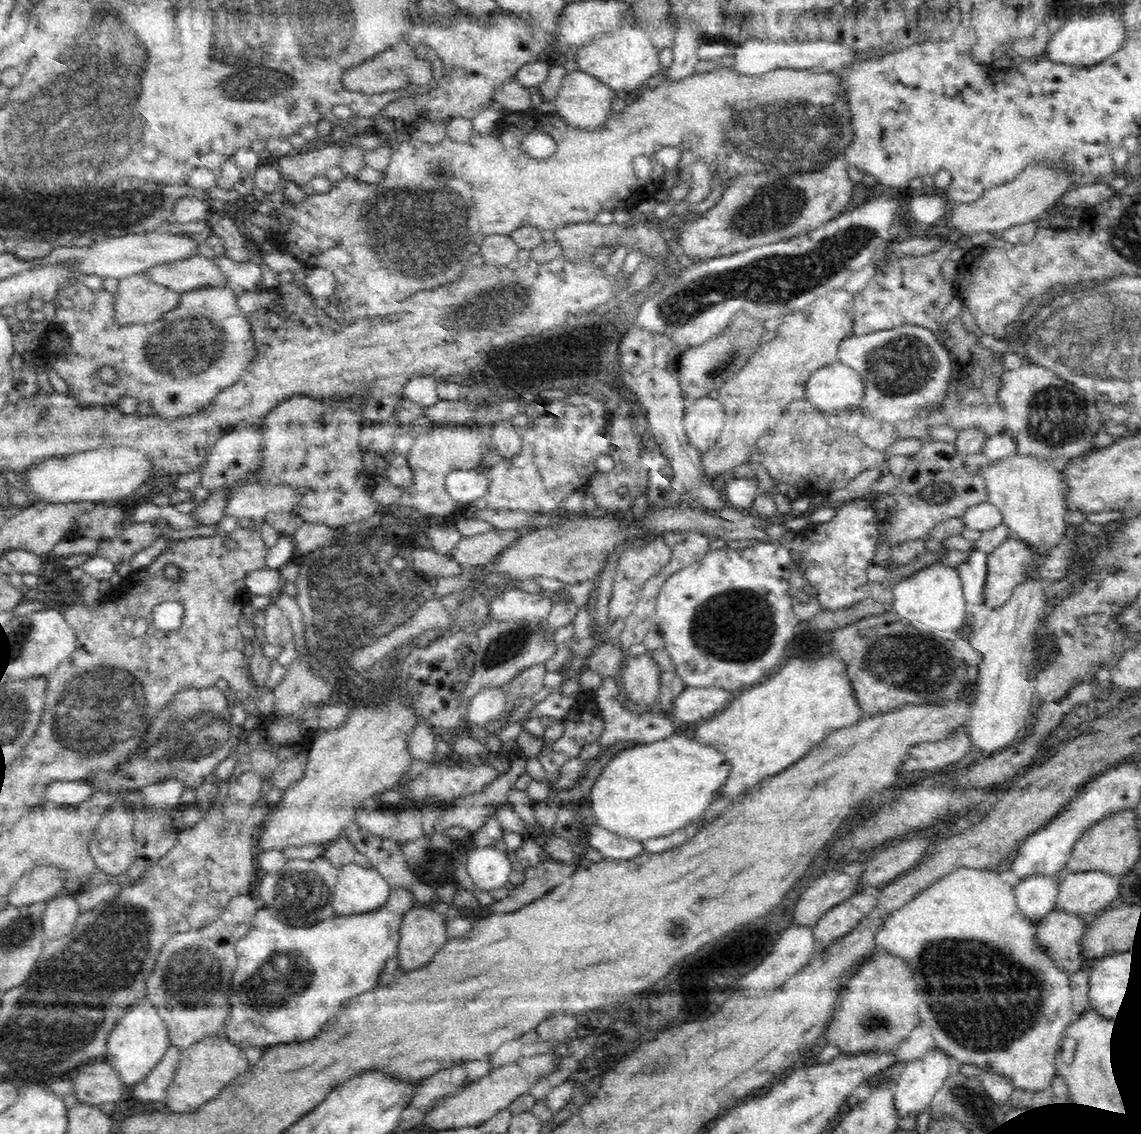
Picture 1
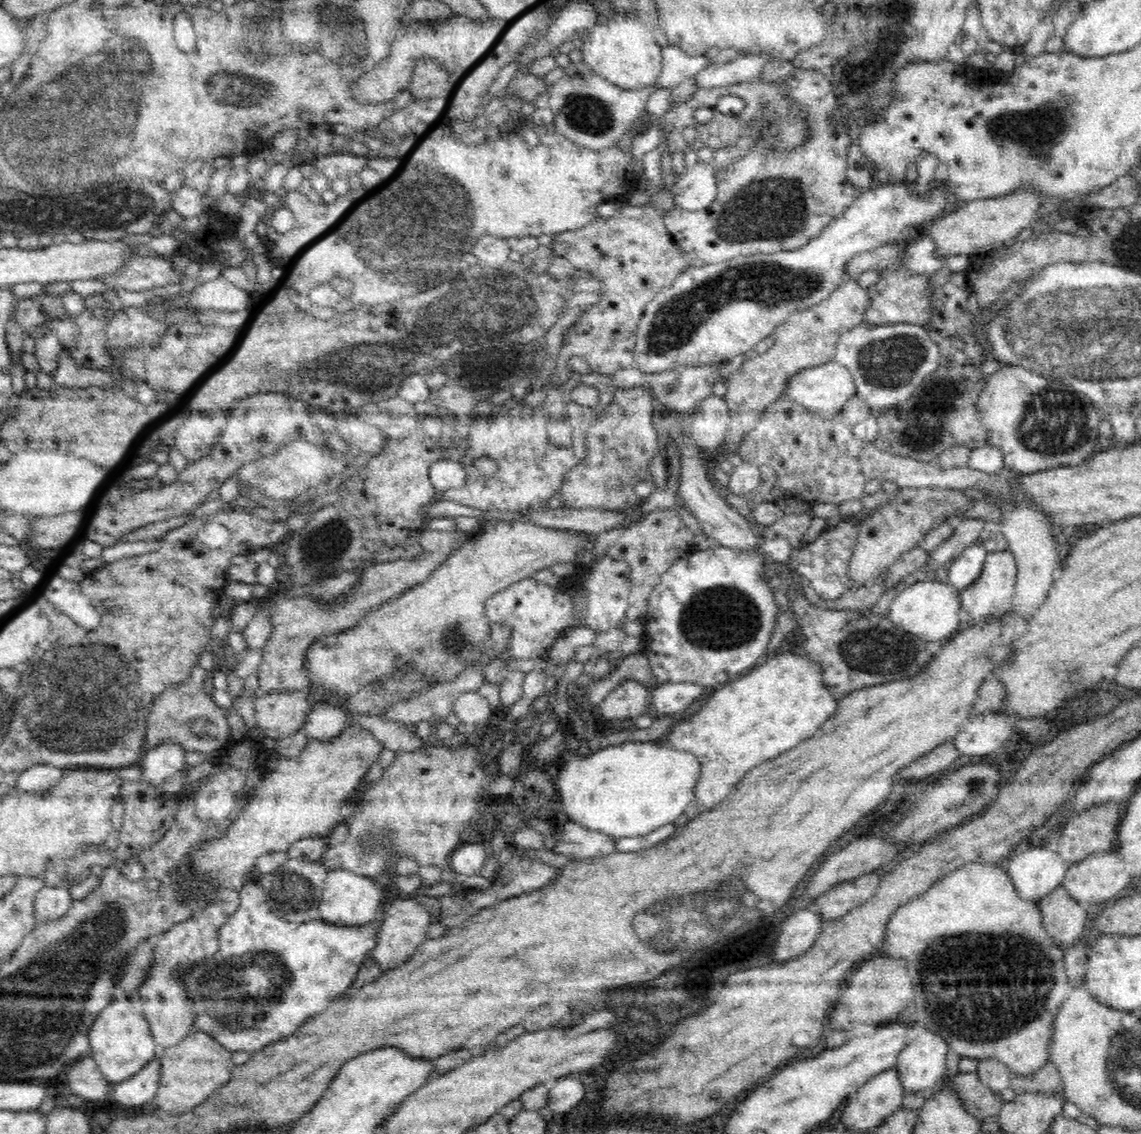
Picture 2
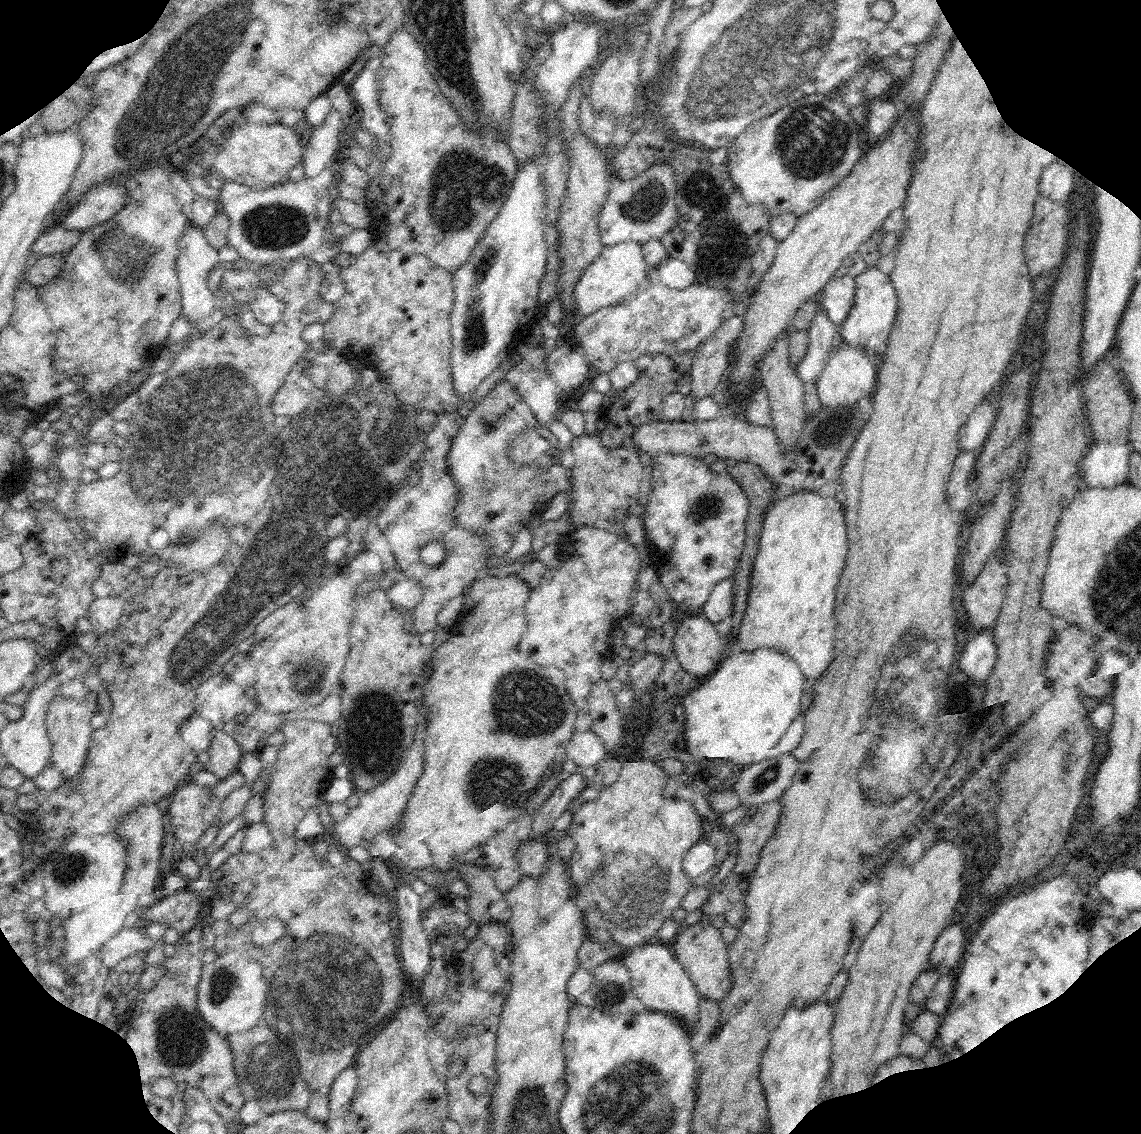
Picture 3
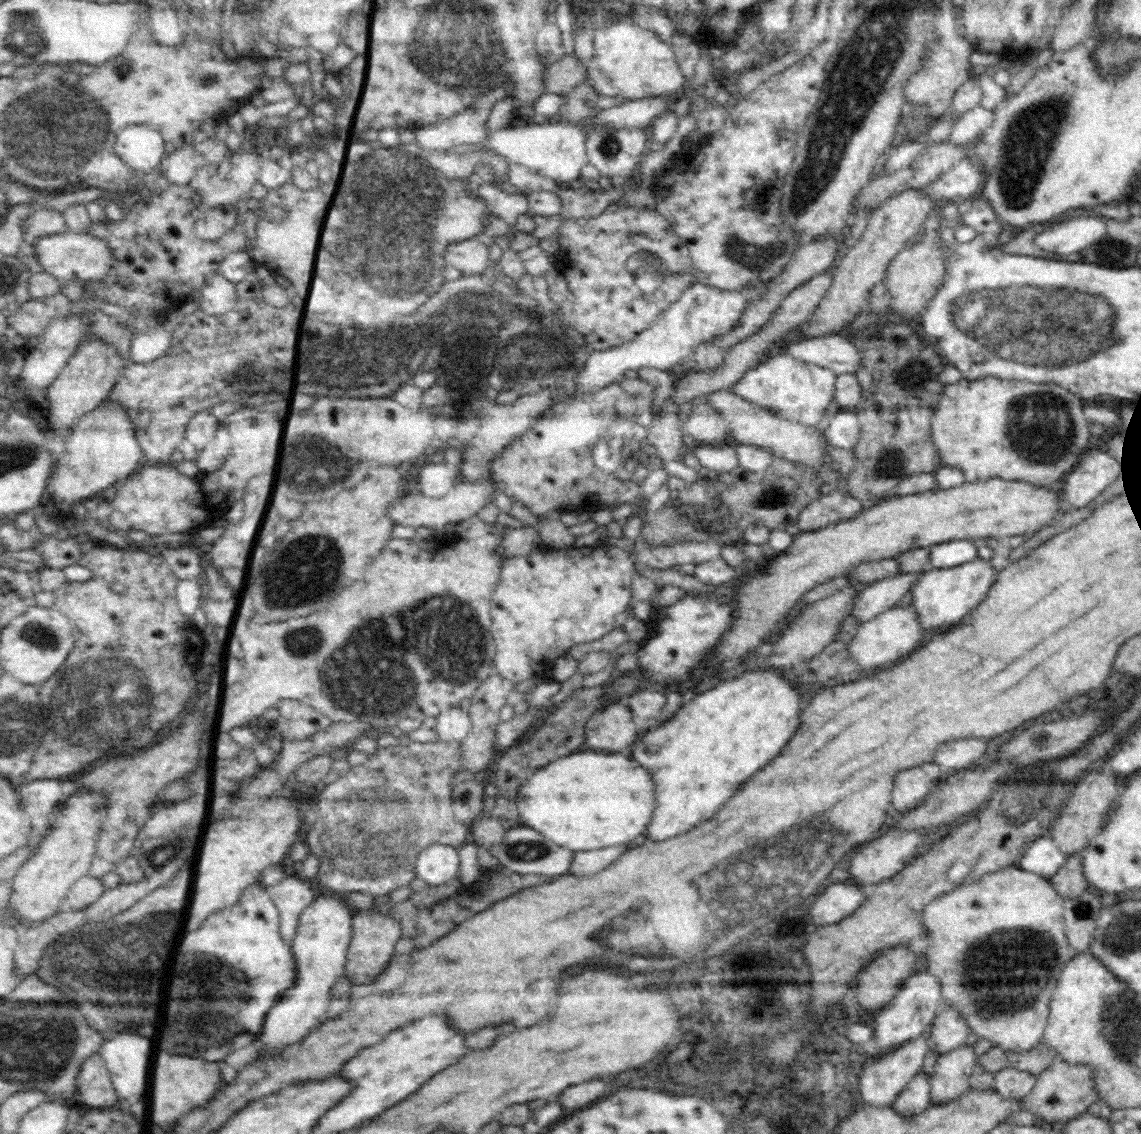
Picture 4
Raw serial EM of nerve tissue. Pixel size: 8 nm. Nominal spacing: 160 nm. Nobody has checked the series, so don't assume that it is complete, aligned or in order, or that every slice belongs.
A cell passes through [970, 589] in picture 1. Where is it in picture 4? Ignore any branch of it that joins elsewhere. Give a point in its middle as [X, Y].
[947, 555]

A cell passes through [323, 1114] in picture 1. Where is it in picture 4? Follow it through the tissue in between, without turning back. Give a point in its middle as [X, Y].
[382, 1076]

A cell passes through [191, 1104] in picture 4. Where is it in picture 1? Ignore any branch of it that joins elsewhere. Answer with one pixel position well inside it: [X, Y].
[204, 1070]

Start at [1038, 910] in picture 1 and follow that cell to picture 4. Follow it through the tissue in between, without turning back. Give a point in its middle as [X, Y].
[1043, 857]

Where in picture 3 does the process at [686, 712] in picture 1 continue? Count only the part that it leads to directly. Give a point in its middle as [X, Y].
[720, 604]

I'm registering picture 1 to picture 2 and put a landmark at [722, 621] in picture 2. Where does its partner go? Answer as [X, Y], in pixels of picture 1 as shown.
[731, 627]

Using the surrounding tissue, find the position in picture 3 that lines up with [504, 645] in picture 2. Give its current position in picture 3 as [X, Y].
[567, 672]

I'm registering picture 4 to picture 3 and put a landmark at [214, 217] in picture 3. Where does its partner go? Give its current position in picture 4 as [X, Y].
[551, 72]

